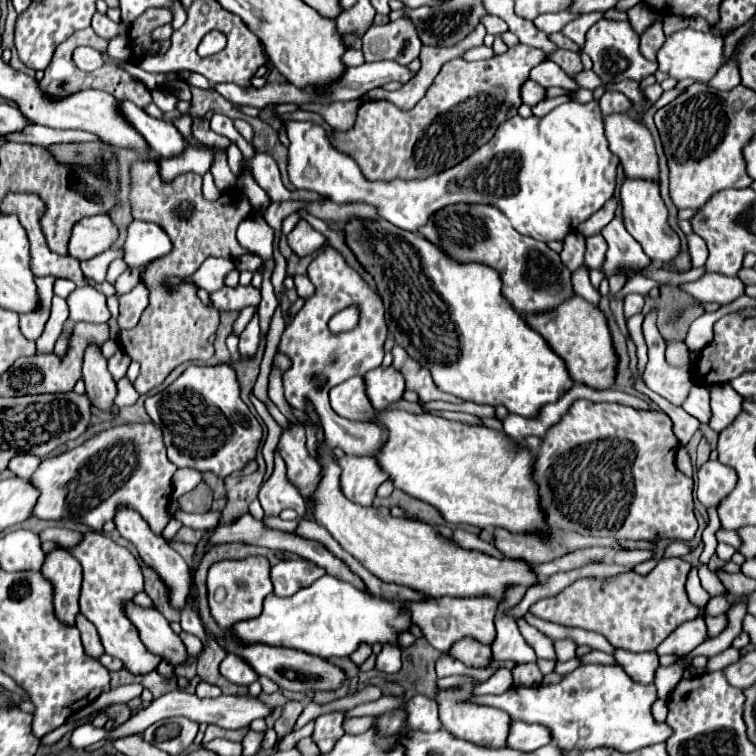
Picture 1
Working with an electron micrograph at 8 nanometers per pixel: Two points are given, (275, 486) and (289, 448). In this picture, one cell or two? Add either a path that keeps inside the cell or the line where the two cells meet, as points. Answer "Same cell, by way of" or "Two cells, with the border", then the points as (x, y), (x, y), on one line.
Two cells, with the border (277, 448), (283, 462), (286, 464), (288, 479), (298, 488), (302, 497), (307, 500)

